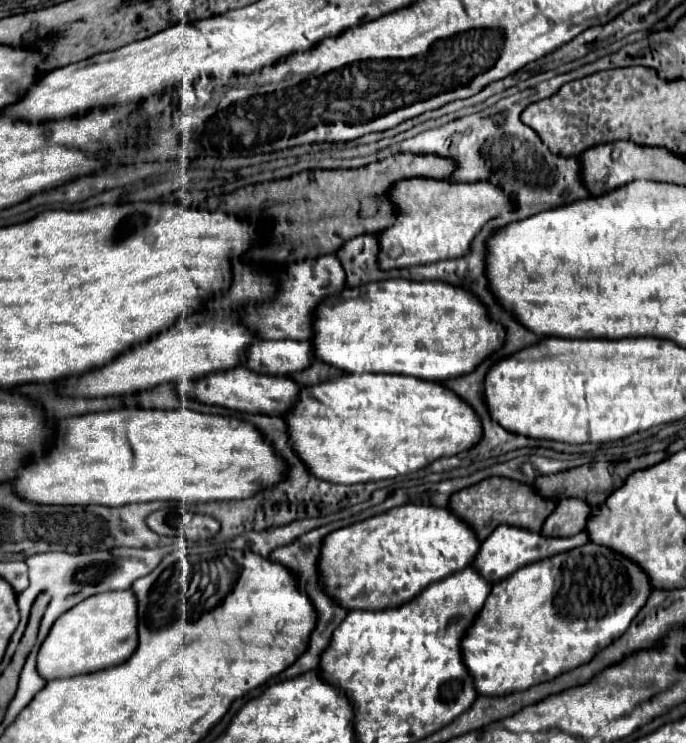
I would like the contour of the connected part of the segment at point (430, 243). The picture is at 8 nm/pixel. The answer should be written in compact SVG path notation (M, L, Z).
M411 178L395 184L391 200L397 206L399 218L391 228L383 230L379 238L379 264L385 270L461 258L471 250L471 242L489 220L515 210L515 198L489 182Z

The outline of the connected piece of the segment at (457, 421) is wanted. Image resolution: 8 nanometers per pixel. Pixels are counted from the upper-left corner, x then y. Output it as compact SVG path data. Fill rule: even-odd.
M343 374L337 380L329 380L329 382L321 382L317 386L307 386L301 396L297 406L285 416L285 422L289 426L289 434L293 440L293 448L295 452L301 456L301 460L307 464L309 472L321 480L333 482L333 484L359 484L359 482L377 482L377 480L387 480L387 478L395 478L401 474L411 474L417 472L421 468L427 468L429 464L433 464L439 458L445 456L455 456L459 452L465 452L469 448L473 448L475 444L481 442L483 438L483 428L481 428L481 418L477 416L477 412L453 390L449 390L447 386L443 386L441 382L431 382L431 380L419 380L413 376L397 376L397 374Z

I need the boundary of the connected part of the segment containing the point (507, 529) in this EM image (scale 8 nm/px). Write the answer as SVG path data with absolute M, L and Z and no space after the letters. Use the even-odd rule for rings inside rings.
M497 526L483 542L481 542L481 548L475 556L475 560L471 562L471 566L489 582L489 584L497 584L501 580L505 580L507 576L511 576L515 570L527 566L527 564L533 564L533 562L539 562L539 560L545 560L549 556L555 556L559 552L565 552L565 550L571 550L571 548L577 548L581 544L587 542L587 534L585 532L579 532L575 536L569 536L569 538L545 538L537 532L529 532L529 530L521 530L521 528L513 528L513 526Z

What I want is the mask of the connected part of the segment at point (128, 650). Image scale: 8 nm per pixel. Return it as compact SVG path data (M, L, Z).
M131 590L91 596L57 618L37 654L37 672L45 680L105 670L125 662L137 648L137 600Z

